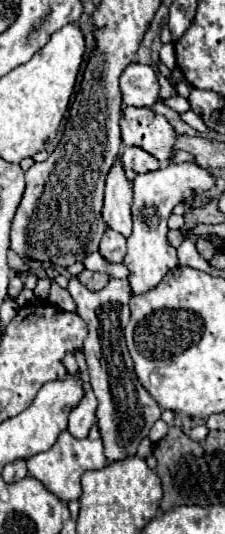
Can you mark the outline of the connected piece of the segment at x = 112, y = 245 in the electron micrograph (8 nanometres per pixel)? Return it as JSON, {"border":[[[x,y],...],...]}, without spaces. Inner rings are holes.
{"border":[[[108,228],[104,232],[104,236],[102,236],[102,242],[100,242],[100,254],[110,264],[122,264],[124,256],[126,256],[126,240],[124,240],[124,236],[120,236],[118,232],[112,232]]]}

